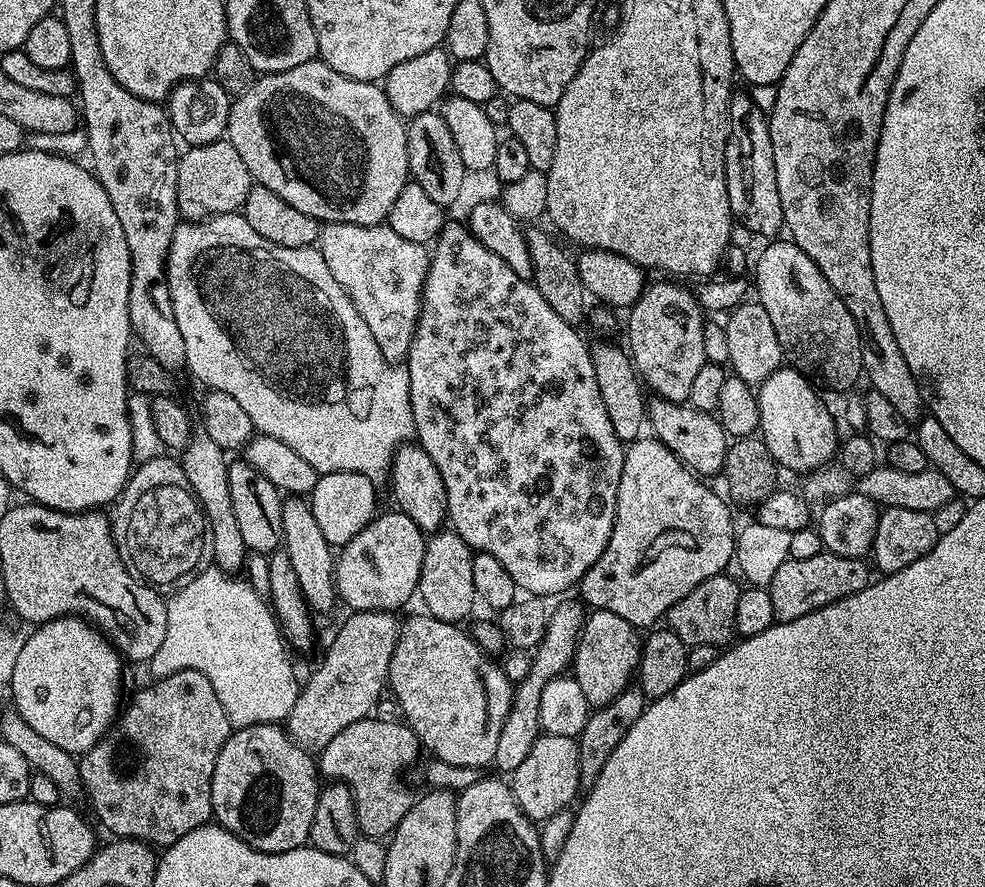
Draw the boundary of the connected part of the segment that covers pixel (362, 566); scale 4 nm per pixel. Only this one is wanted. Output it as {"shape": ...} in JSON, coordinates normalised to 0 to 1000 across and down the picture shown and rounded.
{"shape":[[[405,575],[383,581],[382,585],[365,599],[359,608],[344,619],[341,627],[341,666],[344,675],[362,690],[402,690],[417,672],[423,671],[428,643],[432,601]]]}

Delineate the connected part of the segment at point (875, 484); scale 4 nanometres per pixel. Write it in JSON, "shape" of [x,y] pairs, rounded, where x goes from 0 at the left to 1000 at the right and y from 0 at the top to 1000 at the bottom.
{"shape":[[[842,521],[826,532],[815,538],[814,558],[821,566],[840,566],[857,559],[860,555],[871,554],[879,561],[886,564],[890,570],[897,573],[915,573],[916,575],[932,575],[943,579],[950,578],[954,572],[972,563],[969,548],[957,534],[952,534],[945,525],[936,530],[936,534],[920,534],[917,530],[908,530],[901,525],[890,525],[881,534],[875,534],[867,545],[867,538],[855,528],[852,522]]]}

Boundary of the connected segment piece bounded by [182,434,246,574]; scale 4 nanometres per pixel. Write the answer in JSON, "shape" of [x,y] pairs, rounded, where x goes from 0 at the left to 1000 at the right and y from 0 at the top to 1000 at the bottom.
{"shape":[[[206,489],[196,490],[191,504],[186,506],[185,526],[193,548],[199,555],[207,583],[211,586],[213,621],[218,639],[226,645],[243,646],[249,639],[250,619],[246,611],[246,598],[242,598],[242,584],[238,584],[238,566],[234,566],[231,547],[232,520],[227,519],[228,506]]]}

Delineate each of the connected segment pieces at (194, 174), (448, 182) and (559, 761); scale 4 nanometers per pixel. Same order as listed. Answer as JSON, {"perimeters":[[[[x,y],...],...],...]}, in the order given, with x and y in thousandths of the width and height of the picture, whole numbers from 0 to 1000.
{"perimeters":[[[[229,156],[215,162],[196,163],[180,182],[180,240],[191,250],[206,250],[216,244],[235,242],[243,238],[258,206],[253,188]]],[[[446,125],[429,126],[417,132],[414,141],[414,193],[417,202],[441,228],[458,232],[471,216],[471,198],[473,191],[469,183],[469,174],[465,174],[465,160],[461,160],[461,151],[457,149],[457,142],[451,136]]],[[[548,828],[545,831],[530,861],[518,875],[522,900],[537,924],[541,927],[557,924],[562,922],[562,918],[566,918],[582,905],[580,902],[584,900],[585,893],[590,892],[588,853],[589,841],[584,833],[555,828]]]]}

